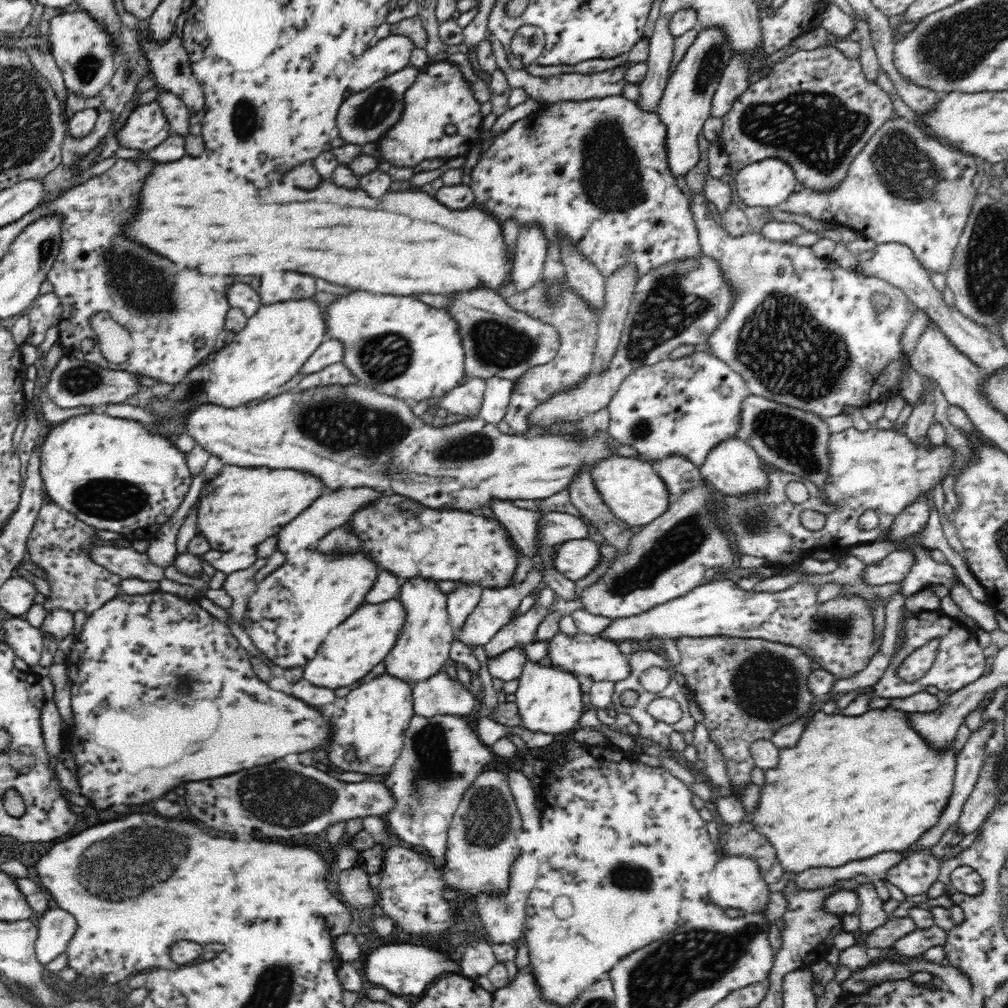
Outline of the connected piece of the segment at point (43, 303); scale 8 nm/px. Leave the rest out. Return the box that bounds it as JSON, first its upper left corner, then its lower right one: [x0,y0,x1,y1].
[26,292,62,347]

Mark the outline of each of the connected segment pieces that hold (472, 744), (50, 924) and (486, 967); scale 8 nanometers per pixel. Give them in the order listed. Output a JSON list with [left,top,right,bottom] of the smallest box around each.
[[381,715,496,864],[33,909,74,966],[461,938,496,982]]

